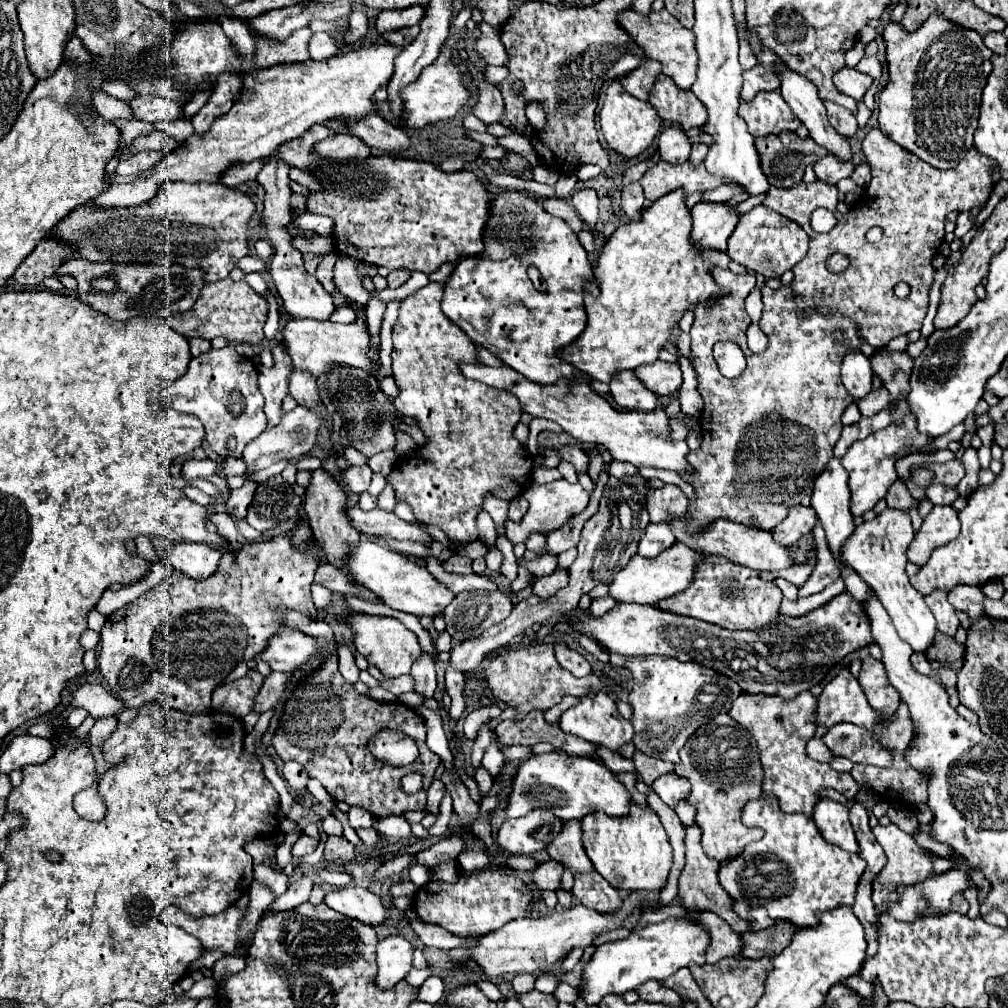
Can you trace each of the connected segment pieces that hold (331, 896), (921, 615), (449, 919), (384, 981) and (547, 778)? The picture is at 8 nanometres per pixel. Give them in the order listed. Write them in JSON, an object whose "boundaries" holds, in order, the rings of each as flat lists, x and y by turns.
{"boundaries":[[[344,887,330,891,326,893,324,901,334,911,370,925,378,925,386,919,386,911,382,907,380,897,364,887]],[[886,507,874,519,864,521,856,527,852,537,842,545,842,561,852,567,878,595,880,603,886,607,888,615,894,621,894,627,914,651,926,651,936,633,936,619,930,615,924,597,910,585,906,575,906,551,910,541,914,539,914,529,910,523,910,515,904,509]],[[484,869,474,875,462,875,458,883,444,883,444,881,430,881,420,887,412,899,412,909,424,923,434,923,450,931,452,935,460,937,480,937,488,935,488,931,500,929,504,923,526,917,528,903,532,893,528,885,512,877,508,873,500,873,494,869]],[[390,935,378,943,378,985,392,987,412,969,414,947,402,935]],[[540,753,522,761,512,779,506,817,522,817,532,809,552,811,560,819,582,819,588,813,606,811,608,815,628,815,630,793,616,775,594,757,574,757,566,753]]]}

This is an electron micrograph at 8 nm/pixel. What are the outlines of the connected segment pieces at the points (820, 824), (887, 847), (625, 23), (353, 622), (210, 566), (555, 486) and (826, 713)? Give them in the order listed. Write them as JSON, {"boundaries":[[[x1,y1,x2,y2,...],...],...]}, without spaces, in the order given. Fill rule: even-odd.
{"boundaries":[[[820,799,812,811,812,819,828,843,858,853,858,843,848,819,848,807,832,799]],[[894,823,882,827,882,825,876,825,872,829,876,841,882,845,886,857,888,857,888,863,886,867,876,875,874,883,872,883,872,901,876,905,876,909,882,909,884,907,884,901,894,901,896,899,896,887,898,885,910,885,910,883,918,883,926,877,932,877,934,875,934,867,930,863,930,855,928,851,920,849,916,845,916,841,912,839,912,835,900,831]],[[626,9,618,15,618,23,630,33,630,37,644,49,646,57,656,59,662,63,662,73,672,77,674,83,680,89,690,89,696,81,696,67,698,67,698,55,694,45,694,33,678,23,674,15,670,15,666,9,652,11,650,15,640,15,632,9]],[[342,613,338,619,352,631,352,643,358,649,358,653,362,653,368,659,368,663,376,665,386,677,398,677,410,673,414,659,420,657,422,649,418,637,394,617,368,615,368,613,348,613,348,615]],[[174,543,170,565,192,579,208,579,216,573,222,551,206,543]],[[564,479,560,481,552,481,552,483,546,483,546,485,538,485,538,483,532,483,526,491,522,493,523,497,529,502,528,513,522,517,522,521,506,521,506,533,504,537,512,543,512,545,518,545,518,543,526,543,528,537,532,533,540,533,540,535,548,535,556,529,560,529,570,517,582,513,586,507,588,507,588,493,582,489,582,485,578,483,568,483]],[[840,667,840,671,824,685,824,691,818,697,818,727,830,727,840,721,874,727,876,719,878,717,868,705,858,679,850,673,848,667]]]}

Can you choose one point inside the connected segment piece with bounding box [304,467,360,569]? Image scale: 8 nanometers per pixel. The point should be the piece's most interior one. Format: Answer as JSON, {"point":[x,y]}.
{"point":[326,504]}

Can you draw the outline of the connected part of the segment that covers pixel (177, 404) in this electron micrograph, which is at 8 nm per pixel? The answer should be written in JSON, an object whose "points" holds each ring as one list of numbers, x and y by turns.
{"points":[[234,345,224,349,210,349,194,357,188,371,162,391,162,403,182,413,192,413,204,423,208,445,226,457,242,457,244,447,266,429,264,397,258,391,258,369,256,365,238,355]]}

